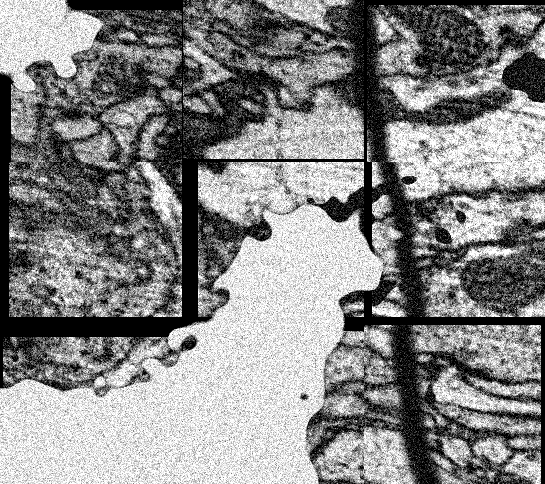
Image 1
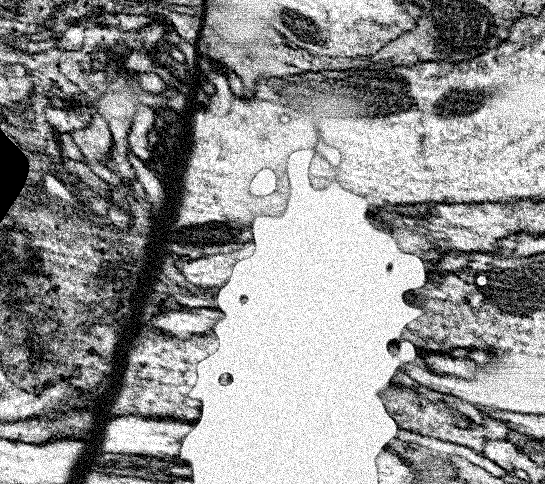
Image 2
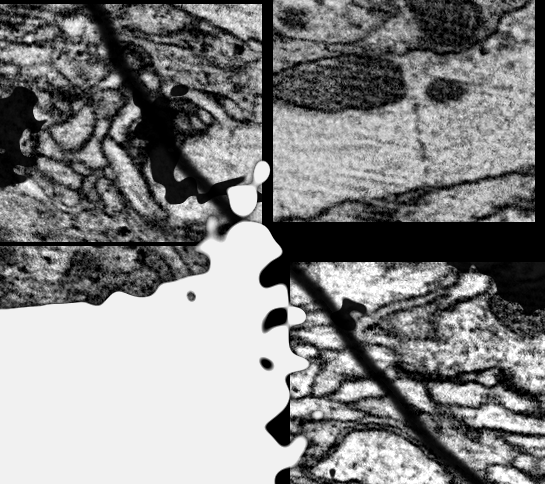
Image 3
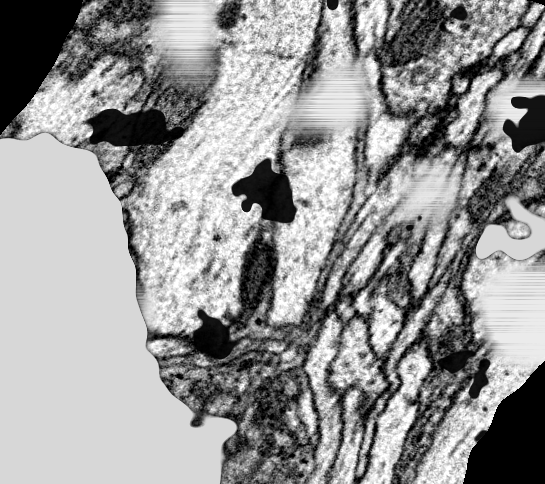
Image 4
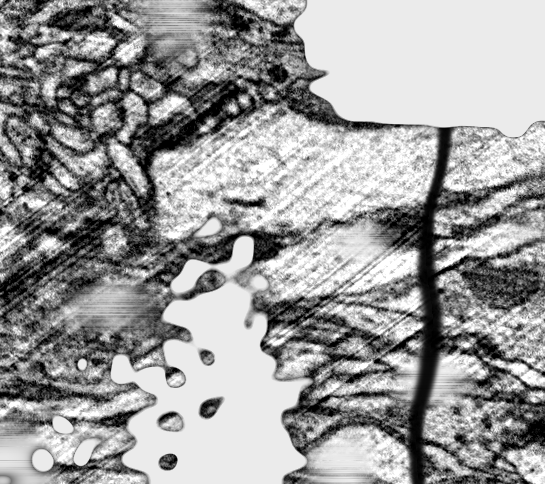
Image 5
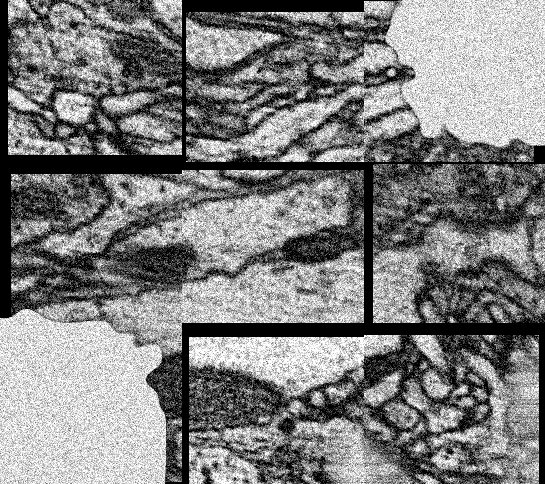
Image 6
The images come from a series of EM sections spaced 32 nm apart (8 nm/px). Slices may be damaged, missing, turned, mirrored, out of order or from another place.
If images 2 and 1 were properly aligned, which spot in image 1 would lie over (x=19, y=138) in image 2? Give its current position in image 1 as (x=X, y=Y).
(x=18, y=148)

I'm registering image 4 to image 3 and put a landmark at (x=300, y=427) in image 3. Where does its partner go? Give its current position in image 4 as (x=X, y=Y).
(x=430, y=333)

